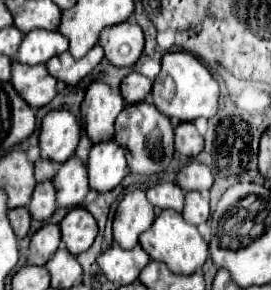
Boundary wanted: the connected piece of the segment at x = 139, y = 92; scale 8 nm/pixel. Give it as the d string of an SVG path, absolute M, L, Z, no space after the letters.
M131 72L121 82L121 94L123 94L127 104L141 102L141 100L145 100L149 96L151 86L153 86L153 82L147 76L143 76L139 72Z

